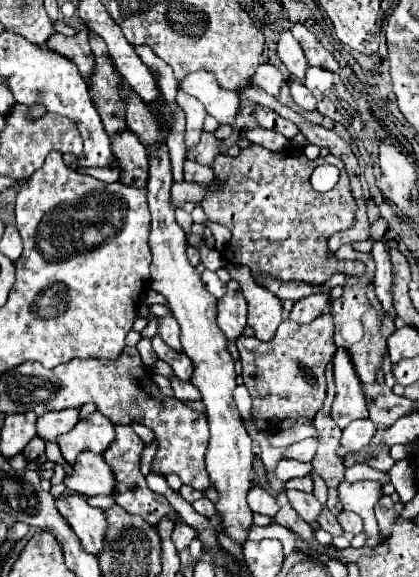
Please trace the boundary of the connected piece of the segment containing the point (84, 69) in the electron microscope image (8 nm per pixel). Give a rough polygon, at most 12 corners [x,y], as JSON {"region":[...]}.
{"region":[[88,30],[76,36],[54,34],[48,48],[72,60],[88,82],[94,74],[94,54]]}

